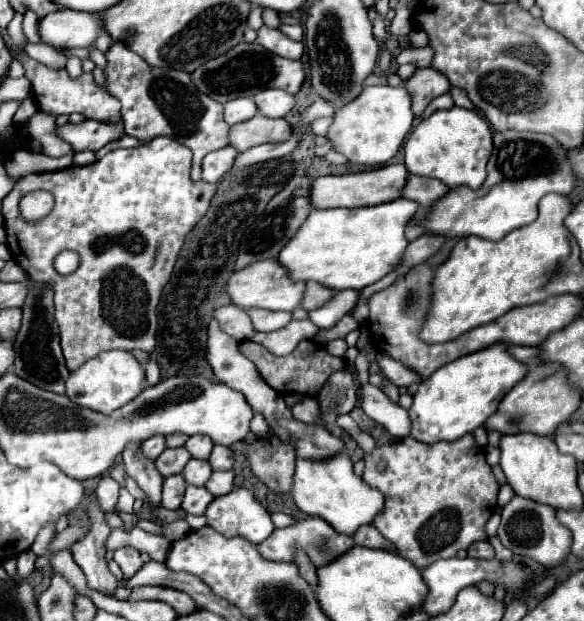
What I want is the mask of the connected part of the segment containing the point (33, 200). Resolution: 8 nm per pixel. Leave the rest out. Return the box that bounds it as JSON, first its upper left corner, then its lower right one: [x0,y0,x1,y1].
[20,191,54,222]

